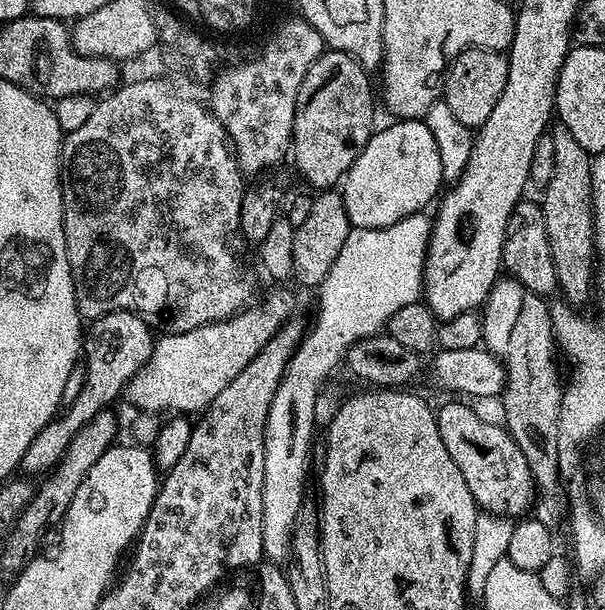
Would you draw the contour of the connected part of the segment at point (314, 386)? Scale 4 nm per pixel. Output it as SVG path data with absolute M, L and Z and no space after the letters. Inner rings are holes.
M418 214L408 216L399 222L395 222L386 228L353 228L349 233L347 242L343 242L343 250L339 250L339 258L335 258L335 266L331 266L331 270L327 274L327 278L319 285L317 296L317 317L314 318L313 324L308 325L307 331L301 338L301 344L294 350L293 356L289 360L287 370L283 374L283 378L279 382L279 390L275 390L275 398L271 398L271 410L267 414L267 422L265 423L265 481L263 482L263 546L265 547L265 556L270 561L281 562L289 556L289 543L291 542L291 534L293 527L297 521L297 515L301 509L301 501L306 499L305 492L305 463L309 460L309 439L312 438L315 432L313 423L313 415L315 414L315 400L318 392L323 384L330 379L334 374L333 367L336 364L340 365L345 359L345 352L355 342L359 342L367 336L376 336L388 325L391 314L395 314L395 310L401 309L403 306L411 306L418 303L423 296L423 285L425 282L425 251L429 245L429 229L431 220L428 215Z

